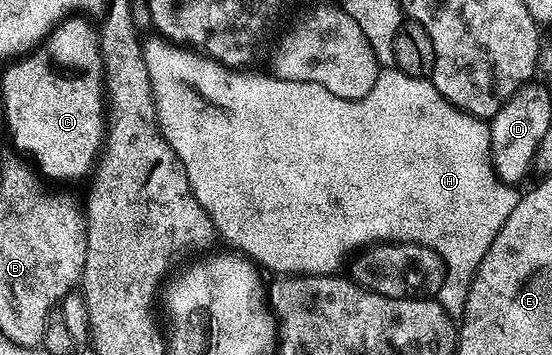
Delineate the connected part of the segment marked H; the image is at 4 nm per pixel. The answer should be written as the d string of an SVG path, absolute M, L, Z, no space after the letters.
M162 37L154 38L155 39L149 41L146 40L143 49L143 60L145 61L145 69L149 69L149 81L153 81L153 97L157 105L157 117L161 125L161 133L165 137L165 141L169 141L173 153L177 153L177 157L183 162L183 168L189 177L189 185L193 189L193 197L197 197L197 201L205 209L205 213L209 213L209 217L215 223L216 232L218 232L222 238L224 235L224 237L235 246L232 248L234 248L236 252L242 253L246 258L250 259L252 263L262 268L264 272L276 271L274 274L279 277L302 277L305 275L334 275L340 270L339 266L341 266L343 262L345 262L344 264L348 262L349 257L354 256L360 249L367 249L372 245L378 245L380 243L416 243L417 245L436 251L436 253L443 258L445 266L447 266L443 287L437 293L438 298L443 301L448 301L447 299L455 299L458 295L459 298L466 296L467 291L471 288L473 277L485 257L485 253L489 253L489 245L493 245L493 237L497 237L497 233L501 233L501 225L505 225L505 221L509 221L509 213L513 213L513 209L519 204L521 198L520 192L515 192L518 190L516 190L512 184L500 183L499 176L495 174L495 164L491 162L491 128L484 120L467 115L463 111L456 109L449 101L445 101L445 97L441 97L441 93L437 93L437 89L431 84L430 78L418 79L398 69L380 70L373 89L369 89L369 93L364 99L342 99L341 97L333 97L333 93L329 93L329 89L325 89L316 83L302 83L301 81L289 81L288 79L280 78L271 82L263 81L257 75L243 75L247 73L240 73L238 70L226 67L224 63L219 63L216 59L208 59L206 55L194 49L176 45Z

